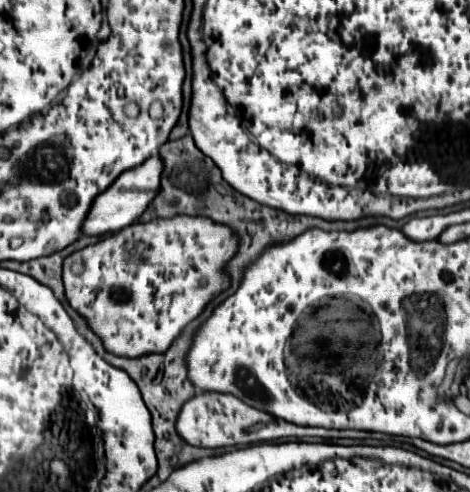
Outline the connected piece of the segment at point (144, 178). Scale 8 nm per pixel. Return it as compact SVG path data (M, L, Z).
M153 155L147 161L143 161L139 167L123 171L123 175L119 175L119 179L115 179L115 183L91 203L91 211L87 213L87 219L83 221L83 233L85 235L105 235L105 233L115 233L135 223L159 191L161 169L163 169L161 159Z

